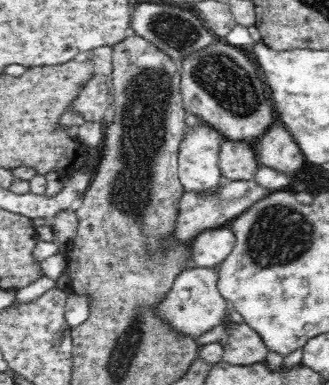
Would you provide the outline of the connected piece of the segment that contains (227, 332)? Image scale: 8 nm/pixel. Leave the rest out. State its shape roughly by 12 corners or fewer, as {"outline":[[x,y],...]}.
{"outline":[[225,319],[194,341],[219,343],[232,365],[263,363],[262,338],[246,322]]}

